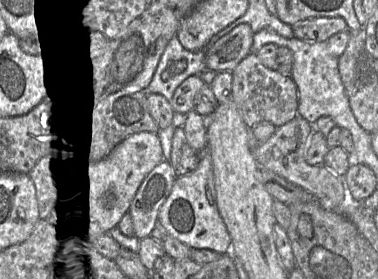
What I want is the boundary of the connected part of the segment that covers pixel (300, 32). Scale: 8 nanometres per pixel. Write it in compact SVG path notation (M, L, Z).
M315 17L296 22L291 27L297 39L325 42L332 35L347 30L347 23L341 17Z

